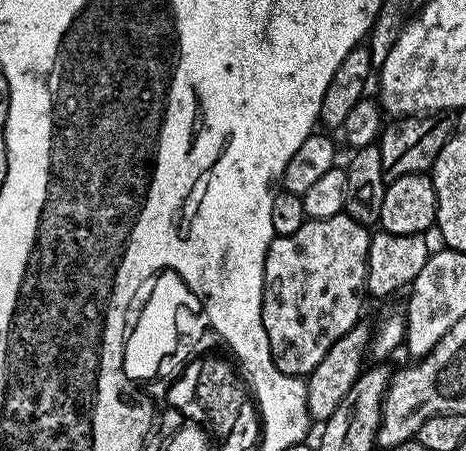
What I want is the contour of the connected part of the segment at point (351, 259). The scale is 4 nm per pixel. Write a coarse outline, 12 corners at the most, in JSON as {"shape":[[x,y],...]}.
{"shape":[[340,213],[272,239],[261,321],[306,377],[360,322],[372,232]]}

